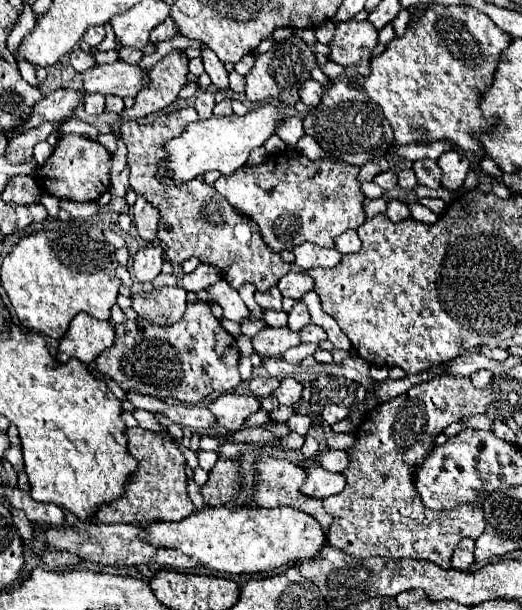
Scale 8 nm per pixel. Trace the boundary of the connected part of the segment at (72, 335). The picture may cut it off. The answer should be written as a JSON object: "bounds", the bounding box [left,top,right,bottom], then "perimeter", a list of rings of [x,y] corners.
{"bounds":[59,314,113,364],"perimeter":[[[77,314],[67,334],[59,344],[59,362],[67,362],[71,356],[83,364],[91,364],[105,348],[113,346],[113,328],[105,320],[93,320],[89,314]]]}

